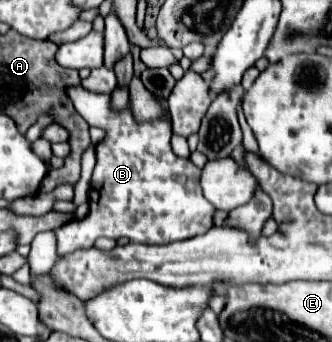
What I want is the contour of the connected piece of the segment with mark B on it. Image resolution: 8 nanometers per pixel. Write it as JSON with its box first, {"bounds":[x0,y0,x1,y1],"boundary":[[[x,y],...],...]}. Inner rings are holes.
{"bounds":[57,86,215,256],"boundary":[[[81,86],[67,88],[67,96],[71,98],[75,110],[87,120],[89,126],[105,128],[107,136],[97,144],[97,164],[93,170],[91,192],[89,192],[89,214],[83,220],[63,224],[57,228],[57,254],[65,256],[77,248],[91,248],[97,240],[97,234],[109,234],[109,238],[117,240],[121,236],[131,242],[141,244],[169,244],[177,240],[187,240],[199,234],[205,234],[213,226],[215,208],[205,200],[199,178],[201,168],[197,168],[189,158],[179,158],[171,150],[171,126],[169,120],[153,120],[153,122],[135,122],[129,108],[121,112],[111,110],[109,94],[95,94]]]}

